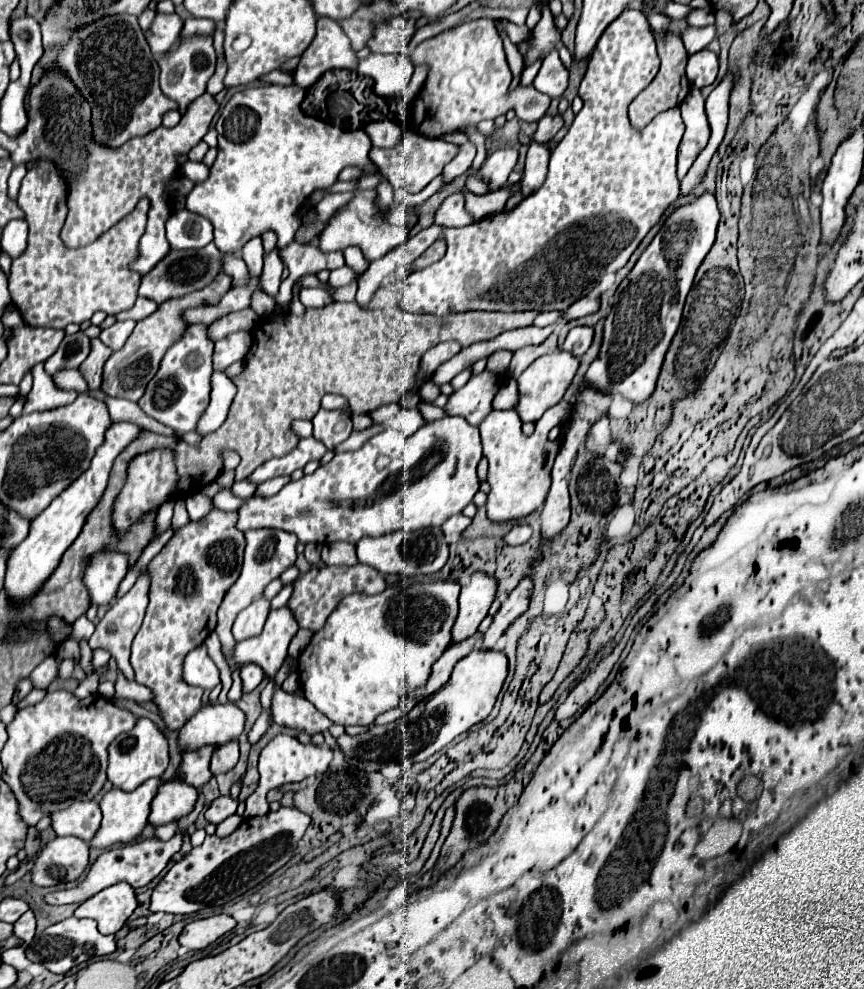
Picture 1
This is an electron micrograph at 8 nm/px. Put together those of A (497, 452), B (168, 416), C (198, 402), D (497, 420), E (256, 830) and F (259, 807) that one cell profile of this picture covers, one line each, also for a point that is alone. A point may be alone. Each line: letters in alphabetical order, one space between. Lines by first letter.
A D
B C
E
F

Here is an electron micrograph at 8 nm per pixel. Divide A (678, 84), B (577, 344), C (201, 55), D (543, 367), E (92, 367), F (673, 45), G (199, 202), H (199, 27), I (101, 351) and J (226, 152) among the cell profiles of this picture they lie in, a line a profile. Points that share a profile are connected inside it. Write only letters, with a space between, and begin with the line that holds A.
A F
B
C
D
E I
G J
H

